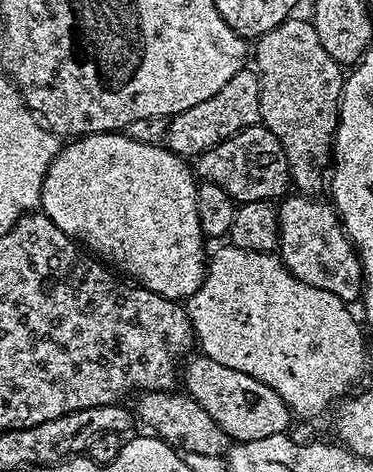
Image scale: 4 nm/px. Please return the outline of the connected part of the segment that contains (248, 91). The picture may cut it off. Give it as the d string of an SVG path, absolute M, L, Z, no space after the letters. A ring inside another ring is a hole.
M253 68L241 69L212 99L204 99L204 103L196 103L196 107L188 107L188 111L180 111L175 117L165 122L166 138L164 144L177 157L197 158L206 149L215 149L224 139L234 137L240 131L259 124L260 115L260 83L258 74Z

